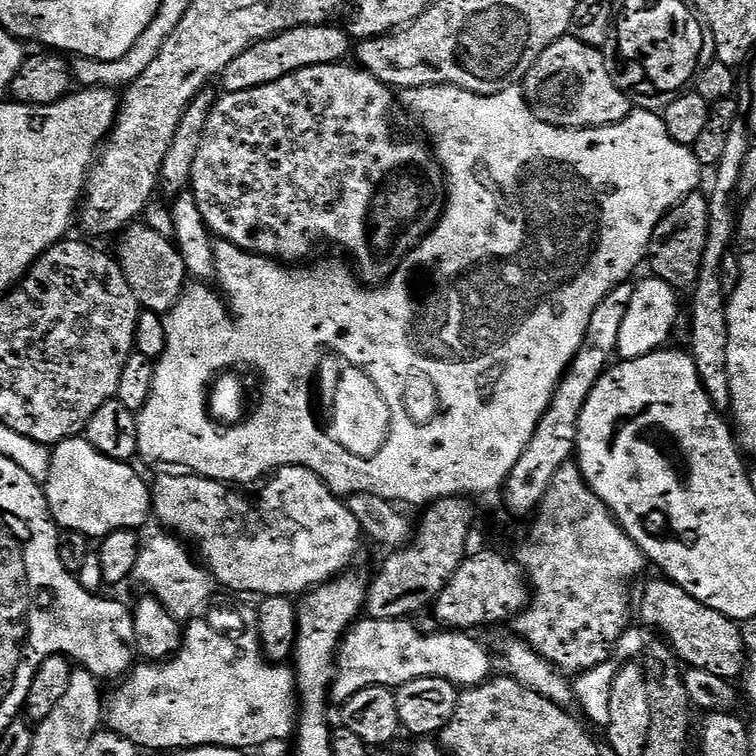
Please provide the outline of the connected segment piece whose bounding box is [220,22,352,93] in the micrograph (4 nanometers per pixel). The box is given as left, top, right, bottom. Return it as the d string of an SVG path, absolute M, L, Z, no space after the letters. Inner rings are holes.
M330 22L322 24L302 24L291 28L270 39L252 44L230 62L221 72L221 89L225 93L238 93L242 90L256 89L258 86L276 82L286 74L297 72L314 65L328 65L345 61L352 50L352 39L348 32L339 25Z

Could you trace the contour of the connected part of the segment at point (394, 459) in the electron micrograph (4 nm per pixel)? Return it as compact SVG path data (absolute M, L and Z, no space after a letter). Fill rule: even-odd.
M431 84L425 88L405 88L399 93L398 100L399 103L400 100L404 103L405 110L424 127L424 132L428 135L427 143L444 172L446 203L440 221L415 249L401 260L395 272L388 277L386 286L376 287L365 286L354 275L353 269L348 269L340 260L324 260L313 268L289 266L272 257L246 252L228 241L217 241L213 245L215 279L228 298L228 308L232 315L220 301L219 294L208 288L212 286L196 282L193 283L193 288L192 285L185 287L179 302L164 316L166 350L160 359L155 361L152 389L148 401L136 418L138 456L141 461L144 459L152 464L168 464L164 466L175 466L197 476L222 480L229 486L241 486L240 484L248 484L251 480L263 481L269 474L281 468L309 467L308 452L304 448L320 448L325 443L324 448L317 450L316 461L311 461L310 467L328 485L328 489L341 498L374 494L378 498L399 502L401 505L427 506L442 496L462 496L473 494L472 492L492 492L495 488L496 491L503 489L510 470L514 470L518 458L522 458L522 450L526 450L530 438L534 438L534 430L550 406L552 395L560 384L560 377L568 371L572 359L578 354L594 310L600 305L602 298L610 294L610 290L625 283L631 277L628 275L639 264L645 263L648 243L662 217L678 201L701 187L702 165L697 160L695 151L689 145L679 144L669 138L663 115L655 112L633 110L622 122L605 128L559 128L542 122L533 114L528 99L524 97L523 87L520 86L507 88L493 96L479 96L449 84ZM328 349L339 356L333 360L322 361L318 379L312 380L316 363L319 362L320 356L327 354ZM244 363L254 366L263 374L260 405L253 412L251 409L240 423L225 426L223 423L217 423L208 410L208 394L214 384L212 379L219 372L224 372L235 364ZM330 372L336 372L338 375L332 390L332 408L322 418L326 424L334 422L334 426L326 426L325 431L317 416L316 399L320 397L319 384L330 384ZM352 372L360 376L360 380L356 380L356 384L360 384L360 396L352 396L352 400L360 400L360 404L364 404L364 408L368 408L368 412L372 412L376 420L360 420L364 436L360 436L360 432L356 431L356 436L348 440L348 432L340 432L340 412L335 410L335 407L340 404L340 396L344 396L344 404L348 404L348 392L356 392L356 388L352 388L352 380L348 380ZM304 384L308 384L309 392ZM377 390L380 390L381 394L372 396L372 392Z

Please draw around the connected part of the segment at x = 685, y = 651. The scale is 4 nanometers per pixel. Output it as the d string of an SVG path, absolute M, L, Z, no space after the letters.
M667 578L652 580L638 596L638 620L645 629L657 628L669 648L676 653L681 665L688 668L706 670L710 674L718 674L718 678L739 681L746 672L746 653L744 650L744 633L737 621L726 614L718 614L718 610L710 610L702 602L698 602L686 590L673 584Z

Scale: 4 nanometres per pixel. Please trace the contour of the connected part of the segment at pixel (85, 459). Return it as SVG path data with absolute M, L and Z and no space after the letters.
M86 438L63 440L51 449L52 465L46 481L52 519L61 529L81 532L87 538L103 538L111 532L140 530L153 515L152 489L132 469L131 463L106 458Z

